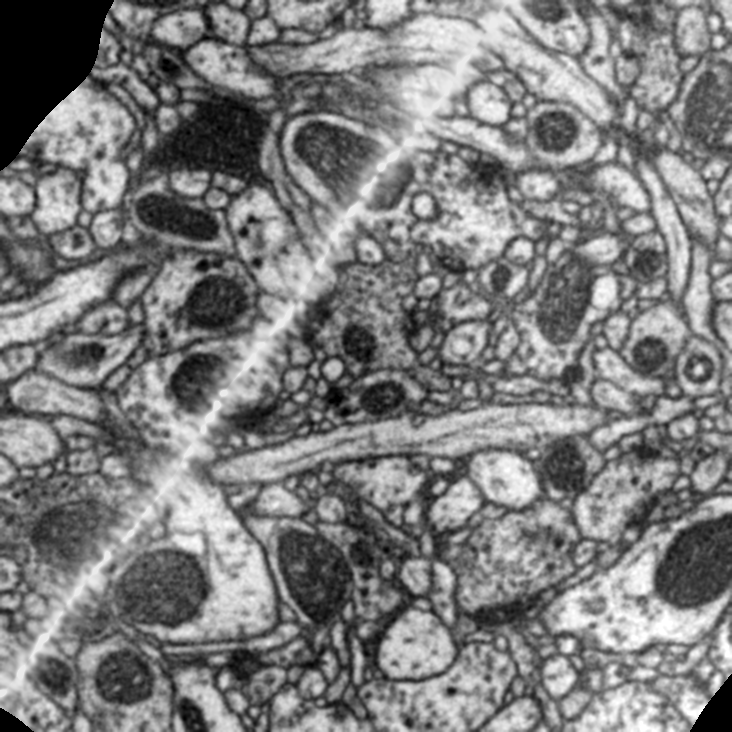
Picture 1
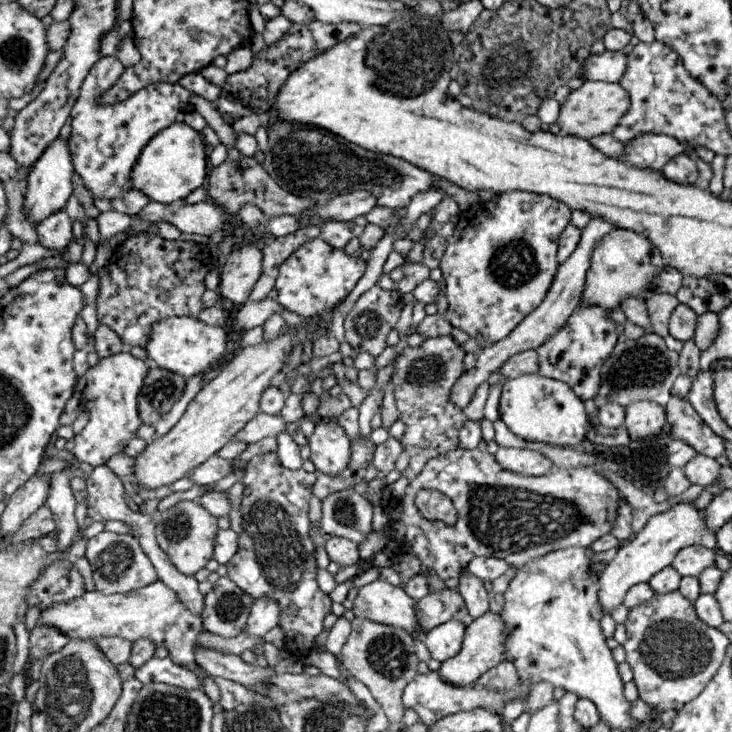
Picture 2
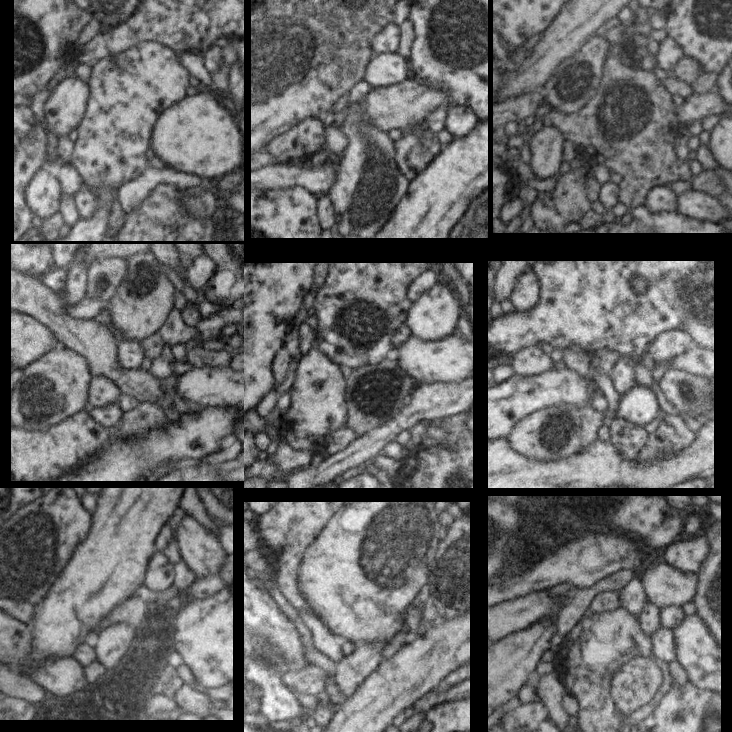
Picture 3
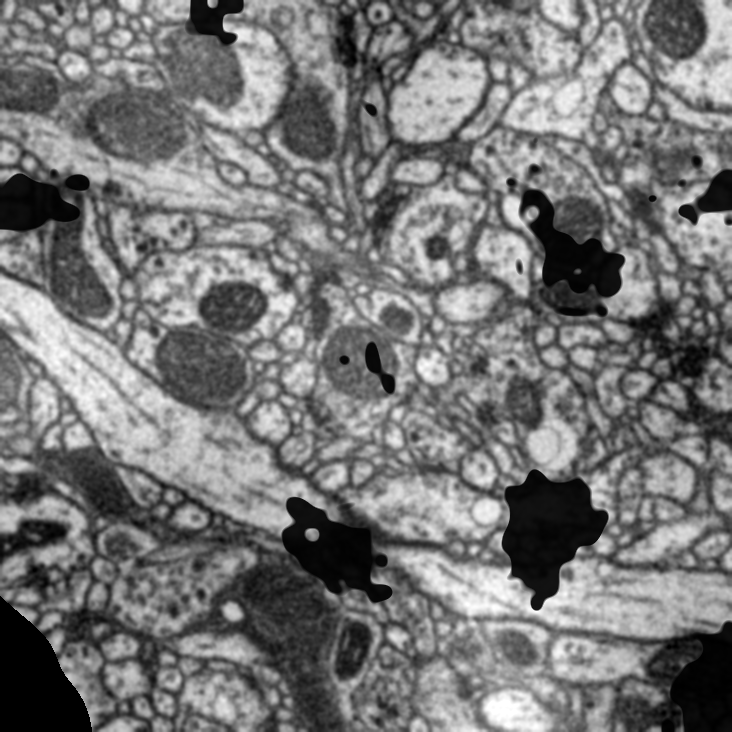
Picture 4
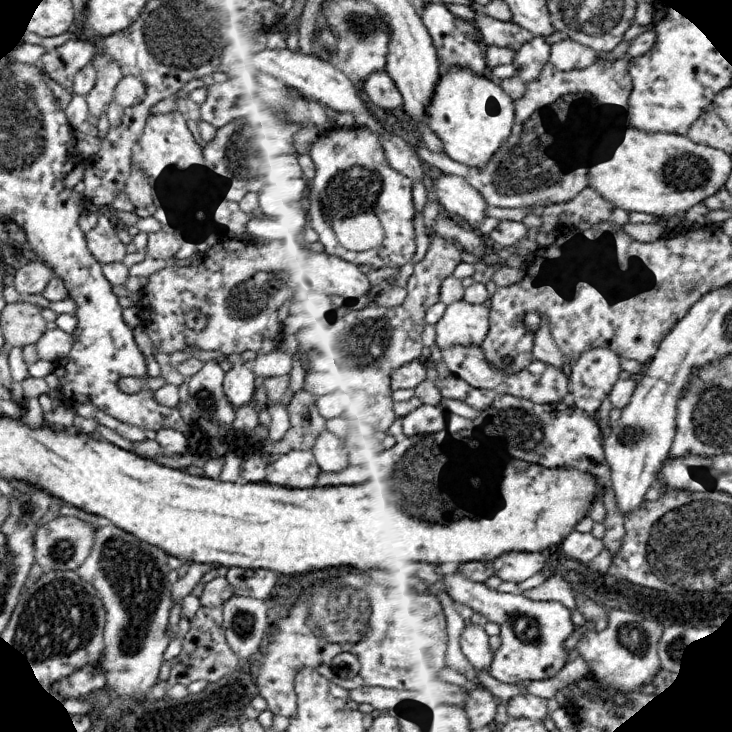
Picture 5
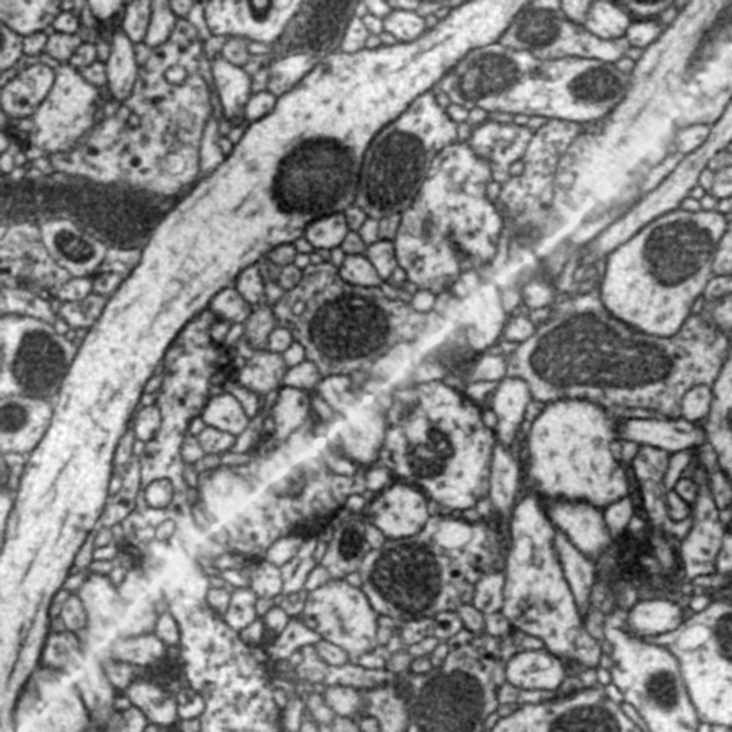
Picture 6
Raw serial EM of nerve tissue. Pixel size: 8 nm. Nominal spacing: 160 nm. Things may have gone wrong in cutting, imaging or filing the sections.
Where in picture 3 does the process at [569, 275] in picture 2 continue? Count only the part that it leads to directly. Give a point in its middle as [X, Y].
[368, 185]

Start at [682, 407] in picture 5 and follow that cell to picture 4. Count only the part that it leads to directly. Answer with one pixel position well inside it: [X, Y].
[22, 258]

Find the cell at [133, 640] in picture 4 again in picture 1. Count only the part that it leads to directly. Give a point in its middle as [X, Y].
[181, 29]

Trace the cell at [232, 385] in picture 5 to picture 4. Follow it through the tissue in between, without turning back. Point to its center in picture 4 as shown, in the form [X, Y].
[479, 469]

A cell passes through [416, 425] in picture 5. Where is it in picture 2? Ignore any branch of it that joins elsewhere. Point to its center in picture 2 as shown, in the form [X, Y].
[538, 409]

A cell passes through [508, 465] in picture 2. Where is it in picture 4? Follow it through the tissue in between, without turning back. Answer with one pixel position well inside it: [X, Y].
[334, 477]

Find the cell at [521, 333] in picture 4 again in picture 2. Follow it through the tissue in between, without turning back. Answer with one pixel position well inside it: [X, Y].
[275, 556]

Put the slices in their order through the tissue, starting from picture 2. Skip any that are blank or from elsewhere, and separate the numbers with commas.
2, 1, 3, 4, 6, 5

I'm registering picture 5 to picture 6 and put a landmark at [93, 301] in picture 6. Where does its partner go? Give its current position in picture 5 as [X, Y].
[214, 572]

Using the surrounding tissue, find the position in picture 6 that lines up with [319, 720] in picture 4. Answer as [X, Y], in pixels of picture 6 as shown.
[11, 193]

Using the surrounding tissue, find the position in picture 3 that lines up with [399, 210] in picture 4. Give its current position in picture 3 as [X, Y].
[263, 731]

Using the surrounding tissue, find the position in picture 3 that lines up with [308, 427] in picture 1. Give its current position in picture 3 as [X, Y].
[625, 13]

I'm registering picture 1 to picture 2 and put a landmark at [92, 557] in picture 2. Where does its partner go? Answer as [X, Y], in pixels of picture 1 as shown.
[726, 385]

